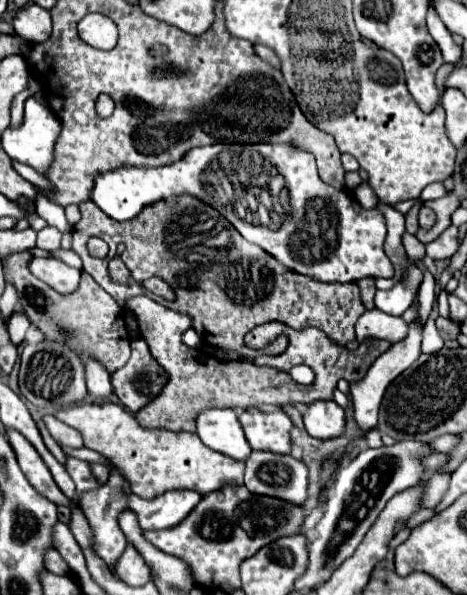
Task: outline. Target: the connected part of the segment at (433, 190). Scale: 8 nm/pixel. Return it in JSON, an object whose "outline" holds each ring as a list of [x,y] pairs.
{"outline":[[[431,183],[424,188],[424,190],[420,195],[420,198],[423,201],[427,201],[437,199],[450,194],[451,192],[446,192],[443,183]]]}

